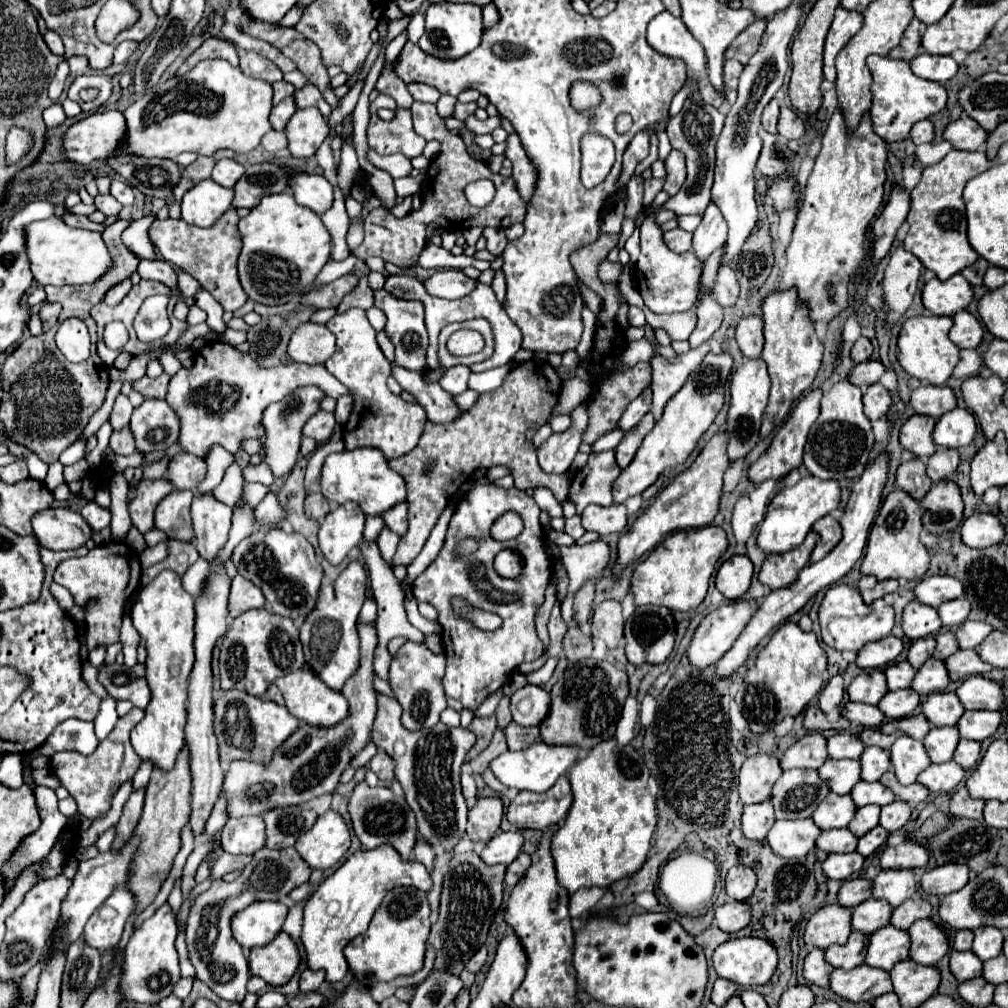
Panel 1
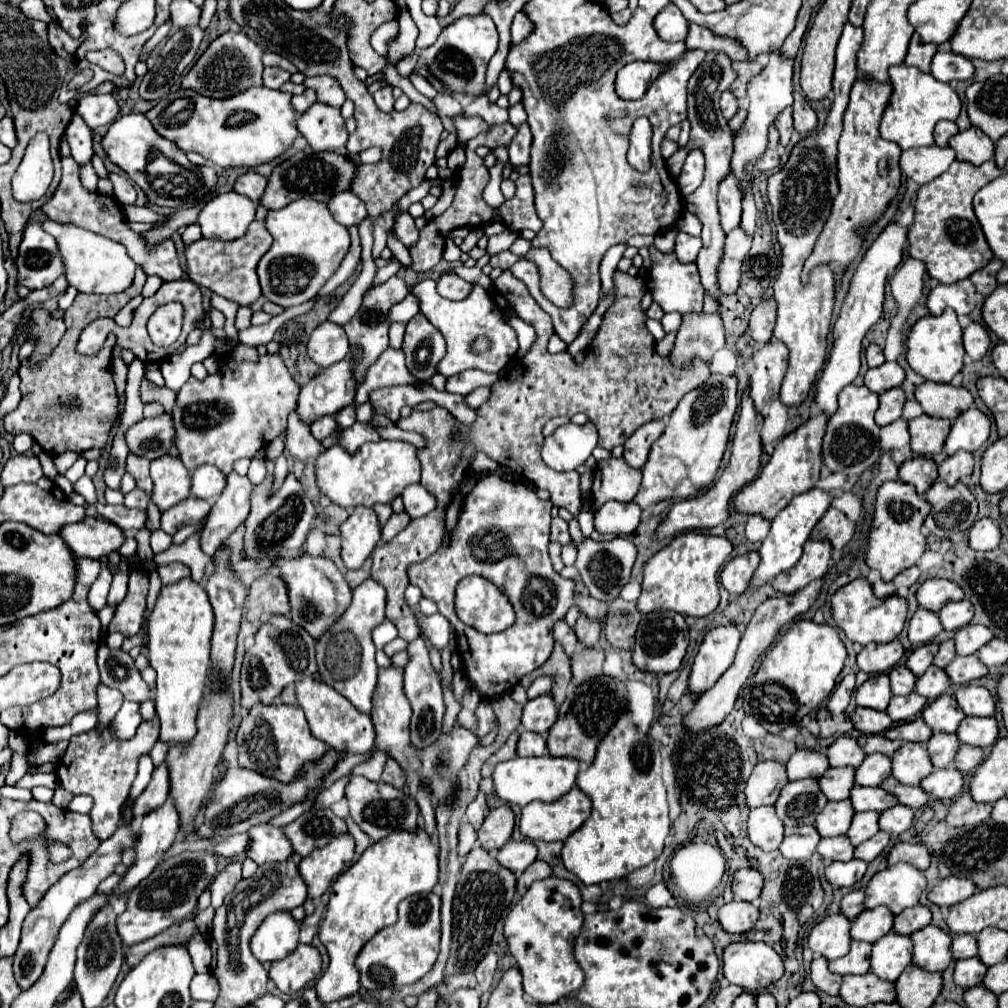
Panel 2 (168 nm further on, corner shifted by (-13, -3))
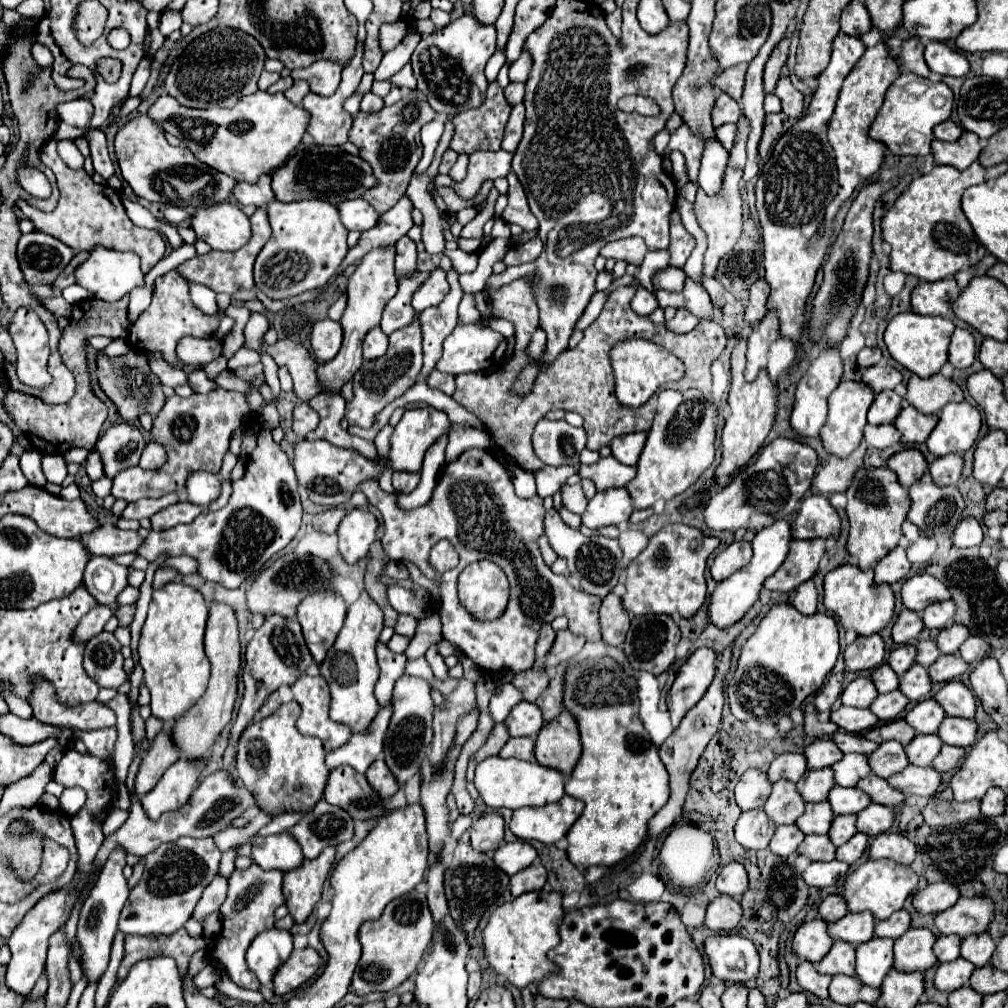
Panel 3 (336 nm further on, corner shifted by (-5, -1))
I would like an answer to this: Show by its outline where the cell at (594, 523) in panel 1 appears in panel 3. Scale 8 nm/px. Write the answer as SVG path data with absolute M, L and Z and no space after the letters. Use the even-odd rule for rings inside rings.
M626 489L598 491L588 501L586 511L582 513L582 523L588 529L600 529L606 525L622 525L622 523L628 523L632 511L634 511L632 499Z

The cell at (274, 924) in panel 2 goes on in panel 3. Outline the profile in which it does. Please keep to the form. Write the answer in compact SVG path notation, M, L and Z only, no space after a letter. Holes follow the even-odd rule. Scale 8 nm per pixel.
M266 929L256 935L250 943L246 961L248 967L258 975L260 983L270 983L274 971L290 957L292 953L292 933L286 929Z

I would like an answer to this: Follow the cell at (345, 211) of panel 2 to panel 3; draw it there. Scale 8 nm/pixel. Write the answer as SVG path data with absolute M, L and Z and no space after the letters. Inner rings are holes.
M346 199L346 201L338 203L336 207L338 207L340 221L344 223L346 229L366 231L366 229L374 227L374 223L378 219L378 213L374 211L374 207L370 207L370 203L366 203L364 199Z

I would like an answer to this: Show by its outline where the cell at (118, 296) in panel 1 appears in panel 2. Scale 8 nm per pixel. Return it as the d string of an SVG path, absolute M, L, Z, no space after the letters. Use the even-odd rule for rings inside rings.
M138 295L138 297L134 297L134 301L130 301L116 317L114 317L114 321L116 321L116 325L120 325L120 327L128 327L130 325L130 321L132 321L132 315L134 315L134 311L136 311L136 307L142 303L142 297Z

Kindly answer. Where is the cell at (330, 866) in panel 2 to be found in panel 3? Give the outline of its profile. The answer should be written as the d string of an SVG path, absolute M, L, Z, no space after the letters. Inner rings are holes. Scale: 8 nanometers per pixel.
M326 847L316 859L302 861L302 867L284 873L286 907L296 923L306 921L322 895L322 885L328 879L336 859L336 847Z

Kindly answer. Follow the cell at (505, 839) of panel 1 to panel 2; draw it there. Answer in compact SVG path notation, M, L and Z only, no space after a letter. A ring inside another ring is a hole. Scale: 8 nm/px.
M510 839L498 853L496 853L496 859L502 867L510 869L512 873L520 875L524 873L524 869L528 865L532 865L536 861L536 847L534 843L528 843L528 841L514 841Z

